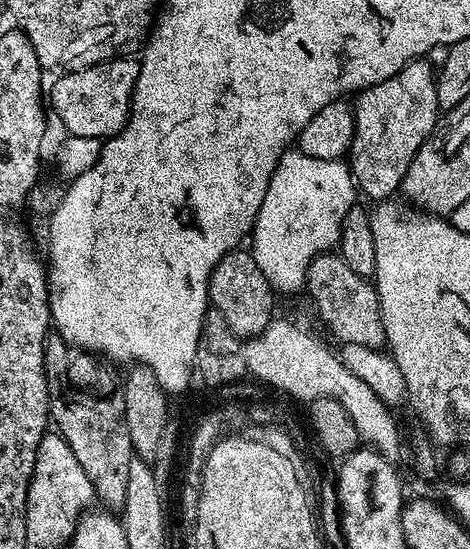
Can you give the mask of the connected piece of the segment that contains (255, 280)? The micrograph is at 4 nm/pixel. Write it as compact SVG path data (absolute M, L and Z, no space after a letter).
M239 248L228 252L219 260L208 280L208 297L211 307L222 312L227 325L241 340L259 335L274 319L272 306L276 296L272 284L247 249Z

